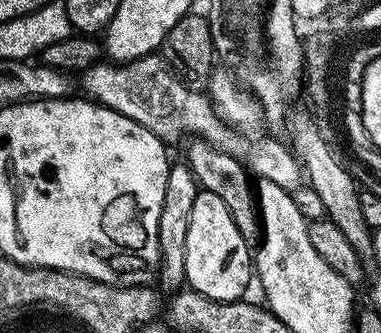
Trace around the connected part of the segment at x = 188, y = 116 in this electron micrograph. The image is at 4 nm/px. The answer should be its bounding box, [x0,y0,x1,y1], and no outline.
[80,52,304,192]

